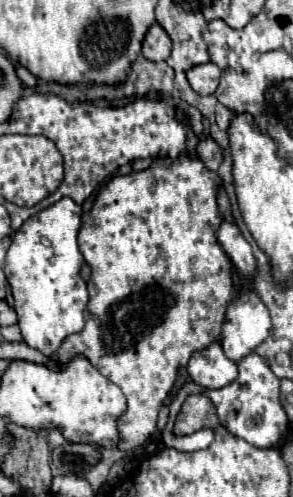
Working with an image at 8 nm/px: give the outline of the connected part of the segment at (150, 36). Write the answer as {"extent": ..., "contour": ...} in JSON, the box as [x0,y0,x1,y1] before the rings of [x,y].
{"extent":[142,24,172,62],"contour":[[[152,24],[144,38],[144,44],[142,44],[144,58],[152,60],[152,62],[160,62],[160,60],[169,58],[170,50],[172,50],[170,36],[164,32],[164,28],[160,24]]]}

